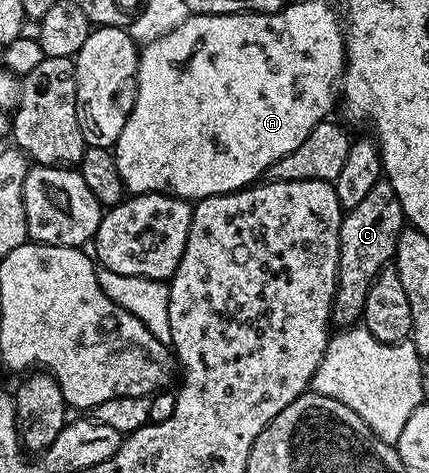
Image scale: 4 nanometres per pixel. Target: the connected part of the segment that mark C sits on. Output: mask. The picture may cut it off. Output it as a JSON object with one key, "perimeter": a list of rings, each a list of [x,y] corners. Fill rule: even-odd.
{"perimeter":[[[387,179],[379,180],[367,196],[342,216],[339,231],[339,265],[337,267],[337,294],[333,300],[331,321],[337,327],[349,327],[362,316],[367,291],[378,273],[393,260],[393,252],[401,230],[406,228],[405,212],[395,195],[395,187]]]}

